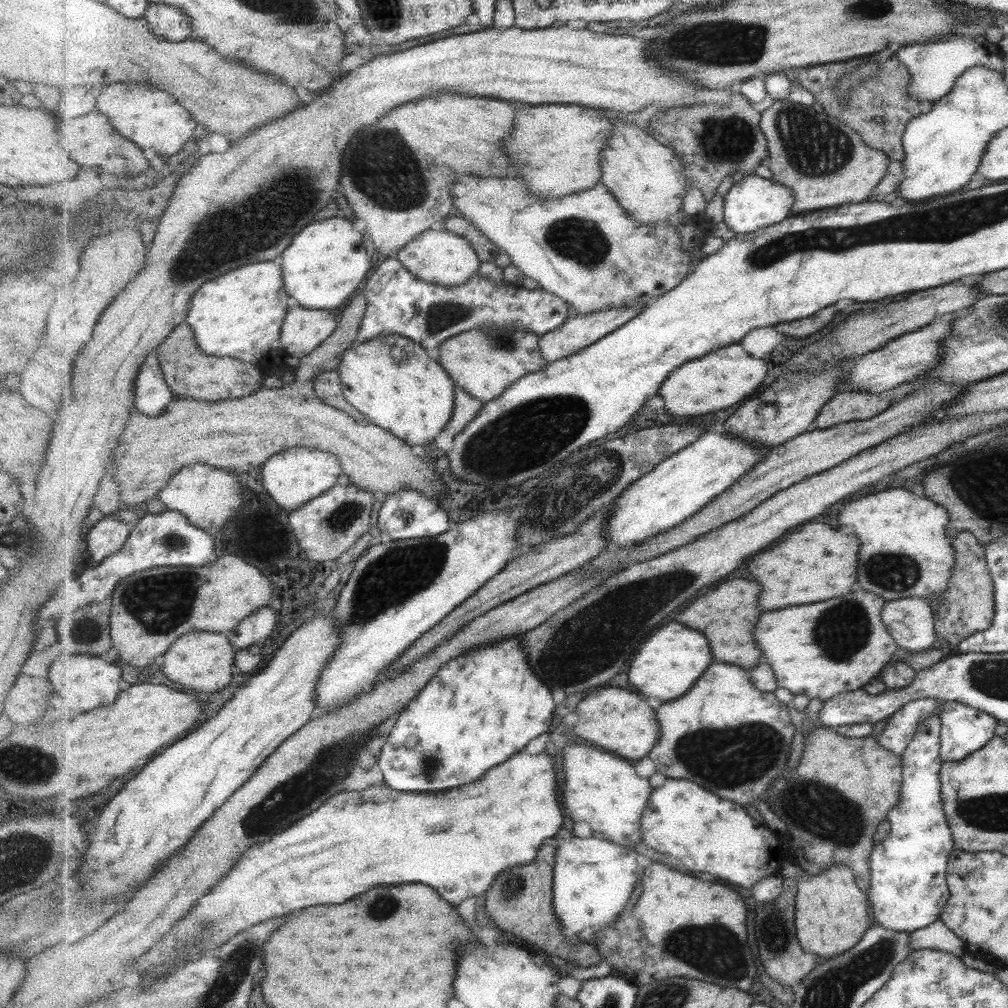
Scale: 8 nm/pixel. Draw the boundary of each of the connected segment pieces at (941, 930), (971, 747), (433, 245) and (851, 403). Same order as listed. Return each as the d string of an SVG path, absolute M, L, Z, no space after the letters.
M938 918L931 925L912 930L909 933L911 950L940 950L947 954L963 954L964 944Z
M945 702L938 716L940 718L940 748L942 760L960 761L968 754L991 741L996 718L985 711L975 710L960 702Z
M426 230L413 242L405 245L396 257L400 259L407 269L425 282L437 283L445 286L464 285L478 270L483 262L477 251L472 247L469 239L463 238L449 230Z
M837 392L832 400L823 405L814 420L814 428L825 430L844 422L867 420L877 416L890 406L887 392L867 394L866 392Z

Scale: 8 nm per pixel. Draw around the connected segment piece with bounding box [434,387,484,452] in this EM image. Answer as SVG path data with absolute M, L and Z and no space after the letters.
M456 387L456 405L453 418L442 434L436 438L435 446L449 452L452 449L454 438L465 430L467 424L477 416L483 405L484 402L469 391Z

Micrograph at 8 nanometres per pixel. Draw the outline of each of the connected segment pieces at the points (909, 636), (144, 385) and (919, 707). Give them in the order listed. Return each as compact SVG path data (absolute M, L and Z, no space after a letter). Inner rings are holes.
M915 597L886 601L881 618L899 648L908 653L932 648L934 616L927 601Z
M153 351L141 365L136 380L135 407L147 416L165 414L169 403L175 400L160 363L160 354Z
M919 698L898 708L879 732L876 742L885 750L901 755L912 741L917 727L932 714L936 701L935 698Z

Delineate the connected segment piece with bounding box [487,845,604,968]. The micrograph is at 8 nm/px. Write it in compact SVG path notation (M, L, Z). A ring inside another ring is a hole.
M543 845L531 864L514 866L504 870L493 884L487 898L487 910L495 916L498 927L511 932L546 951L579 967L592 967L604 958L597 945L582 940L567 940L562 934L560 920L554 909L554 868L557 864L558 847Z

